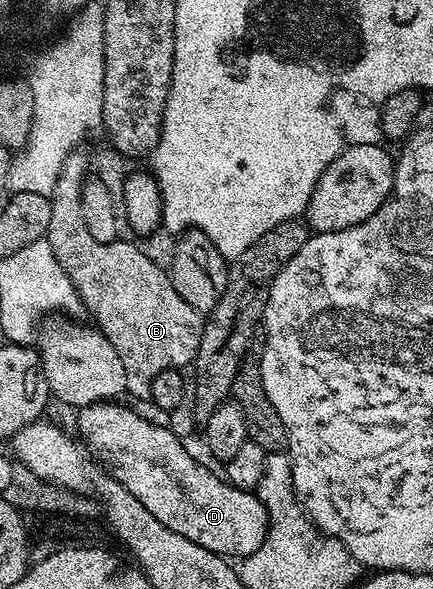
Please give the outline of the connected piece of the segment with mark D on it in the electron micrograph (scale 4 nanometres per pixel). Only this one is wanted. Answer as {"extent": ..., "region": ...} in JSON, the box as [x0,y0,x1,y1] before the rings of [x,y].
{"extent":[76,400,270,560],"region":[[[117,400],[96,402],[76,411],[76,433],[86,451],[105,467],[116,482],[127,488],[127,492],[131,492],[131,496],[135,496],[135,500],[139,500],[139,504],[143,504],[143,508],[147,508],[147,512],[151,512],[163,528],[171,528],[171,532],[179,532],[179,536],[195,540],[199,548],[207,548],[207,552],[220,554],[226,560],[240,560],[254,554],[270,528],[267,508],[258,500],[256,493],[240,490],[238,486],[226,482],[220,473],[212,474],[189,455],[186,443],[175,437],[168,425],[148,422],[121,404]]]}

